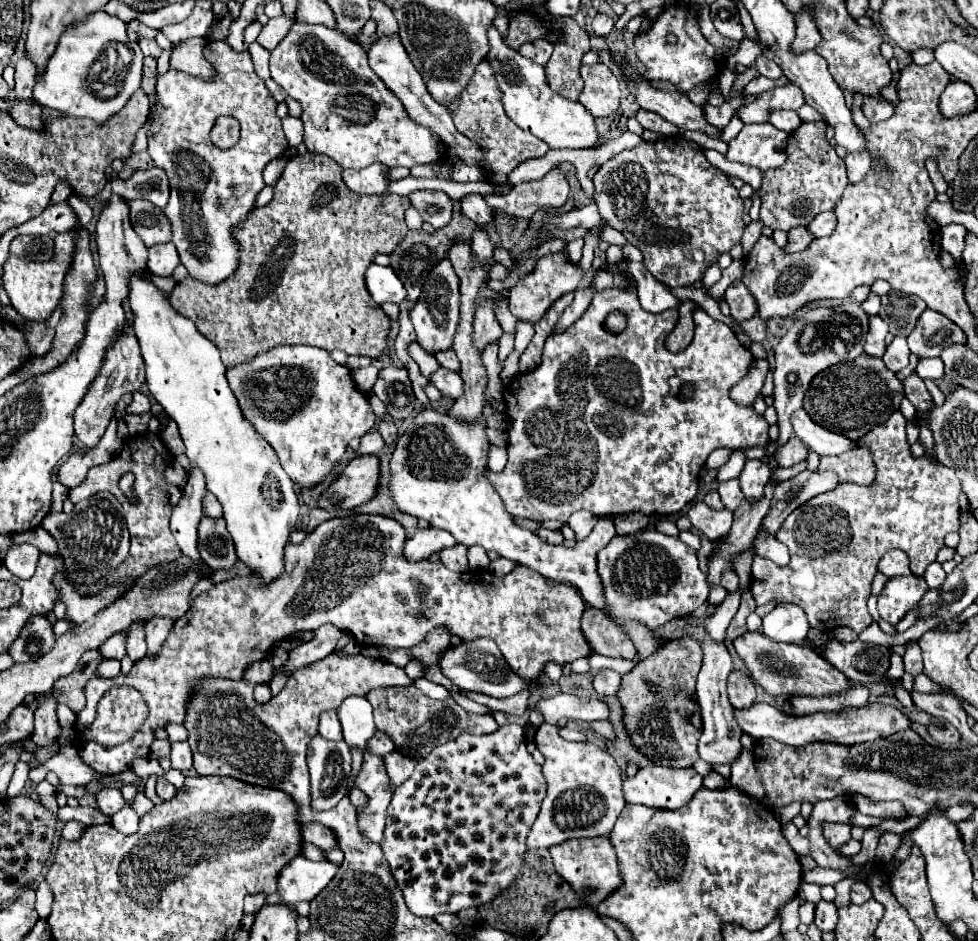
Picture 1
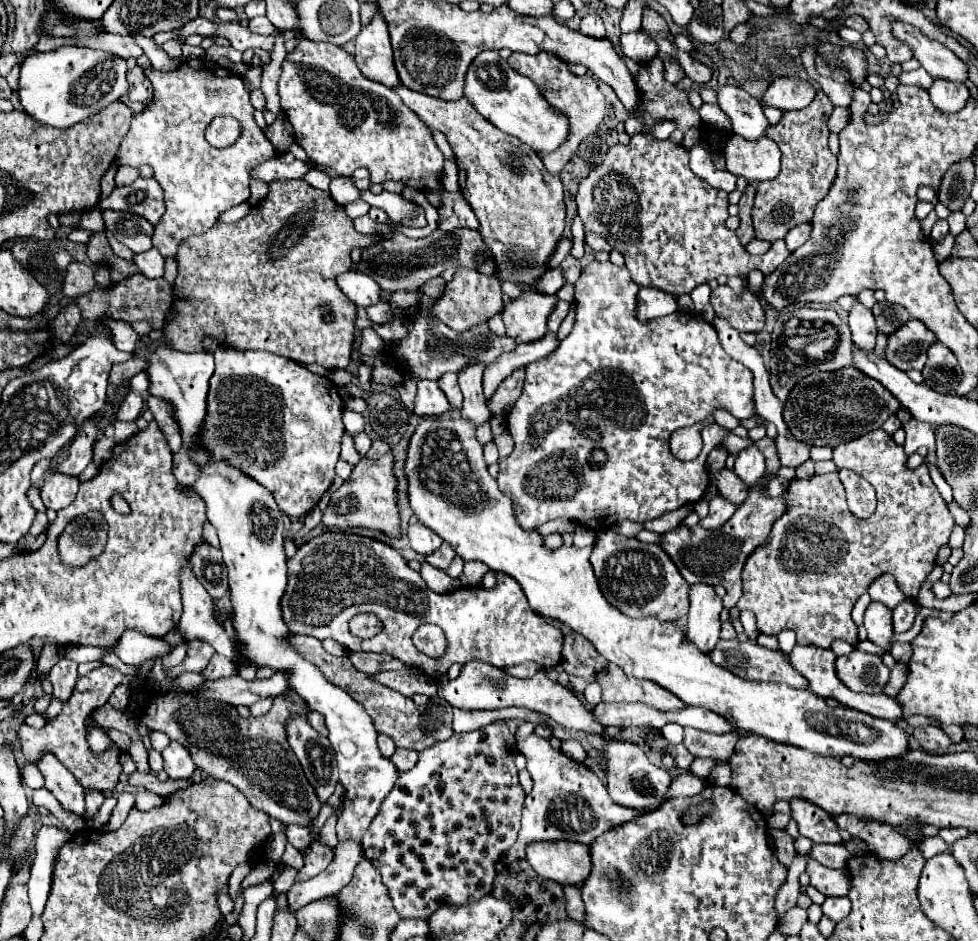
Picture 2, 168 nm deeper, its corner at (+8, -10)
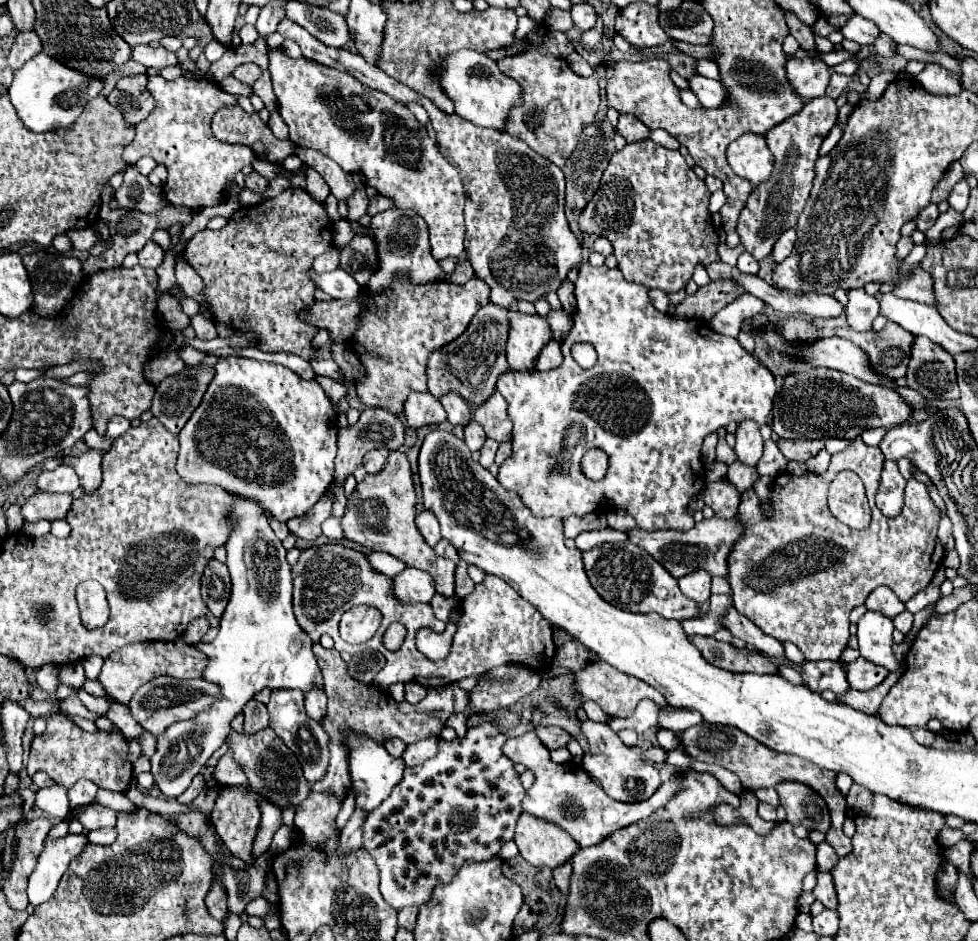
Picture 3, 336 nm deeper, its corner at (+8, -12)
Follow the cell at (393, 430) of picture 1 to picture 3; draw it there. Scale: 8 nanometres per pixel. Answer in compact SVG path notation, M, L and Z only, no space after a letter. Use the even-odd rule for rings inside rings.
M376 448L367 452L364 456L364 468L366 472L368 474L380 472L388 454L390 454L390 451L387 448Z

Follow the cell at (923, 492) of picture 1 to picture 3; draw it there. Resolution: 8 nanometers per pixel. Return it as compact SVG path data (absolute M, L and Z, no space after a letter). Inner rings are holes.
M856 438L844 452L832 454L830 466L824 474L806 472L802 476L796 476L790 472L782 472L780 476L776 476L776 482L772 488L772 502L774 502L772 518L766 518L764 514L760 514L760 500L752 488L742 492L736 518L742 524L744 532L732 544L732 550L728 554L728 582L732 586L732 604L738 612L750 618L766 634L774 636L780 642L796 644L806 656L806 660L838 660L840 658L850 638L848 616L852 608L866 602L868 594L874 588L888 586L902 602L908 602L916 592L924 590L932 582L934 572L942 564L944 548L936 538L936 530L940 522L938 508L928 496L928 490L922 482L912 480L912 478L908 480L904 508L900 516L896 518L886 518L874 504L882 464L884 464L884 454L880 452L880 448L866 446L860 438ZM840 470L854 470L866 486L868 502L872 508L872 524L866 530L848 528L846 524L838 522L828 510L826 492L828 492L830 480Z

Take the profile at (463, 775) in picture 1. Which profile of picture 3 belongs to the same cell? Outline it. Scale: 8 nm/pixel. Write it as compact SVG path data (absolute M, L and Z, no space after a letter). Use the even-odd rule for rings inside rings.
M492 724L470 728L464 738L452 742L440 740L438 756L426 764L406 768L402 784L368 814L364 824L364 848L374 856L380 868L380 892L384 900L400 910L402 906L422 906L430 900L434 884L450 880L458 872L462 860L490 860L504 842L514 838L516 820L522 812L524 786L514 764L502 756L506 736Z

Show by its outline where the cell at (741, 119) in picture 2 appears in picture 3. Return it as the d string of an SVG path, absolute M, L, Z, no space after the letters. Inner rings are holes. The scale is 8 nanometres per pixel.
M700 74L688 76L688 88L698 96L704 108L718 108L718 104L726 100L726 90L722 90L722 84L718 80L704 78Z

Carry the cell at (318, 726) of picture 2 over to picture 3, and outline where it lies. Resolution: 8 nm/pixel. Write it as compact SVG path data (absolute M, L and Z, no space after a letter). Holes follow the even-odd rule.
M312 686L308 692L306 692L306 700L304 700L304 706L306 706L306 712L312 720L320 722L324 712L326 712L326 694L324 690L320 690L318 686Z

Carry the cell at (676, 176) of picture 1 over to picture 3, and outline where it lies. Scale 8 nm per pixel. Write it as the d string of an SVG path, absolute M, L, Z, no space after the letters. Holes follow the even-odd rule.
M640 140L626 144L622 150L614 152L608 168L604 170L602 184L586 210L580 216L580 230L584 234L606 236L614 246L614 256L624 278L638 282L646 288L660 288L664 292L676 292L686 286L692 278L694 266L702 262L704 266L718 260L716 246L718 234L714 232L712 218L708 212L710 190L686 164L678 150L666 150L650 140Z

